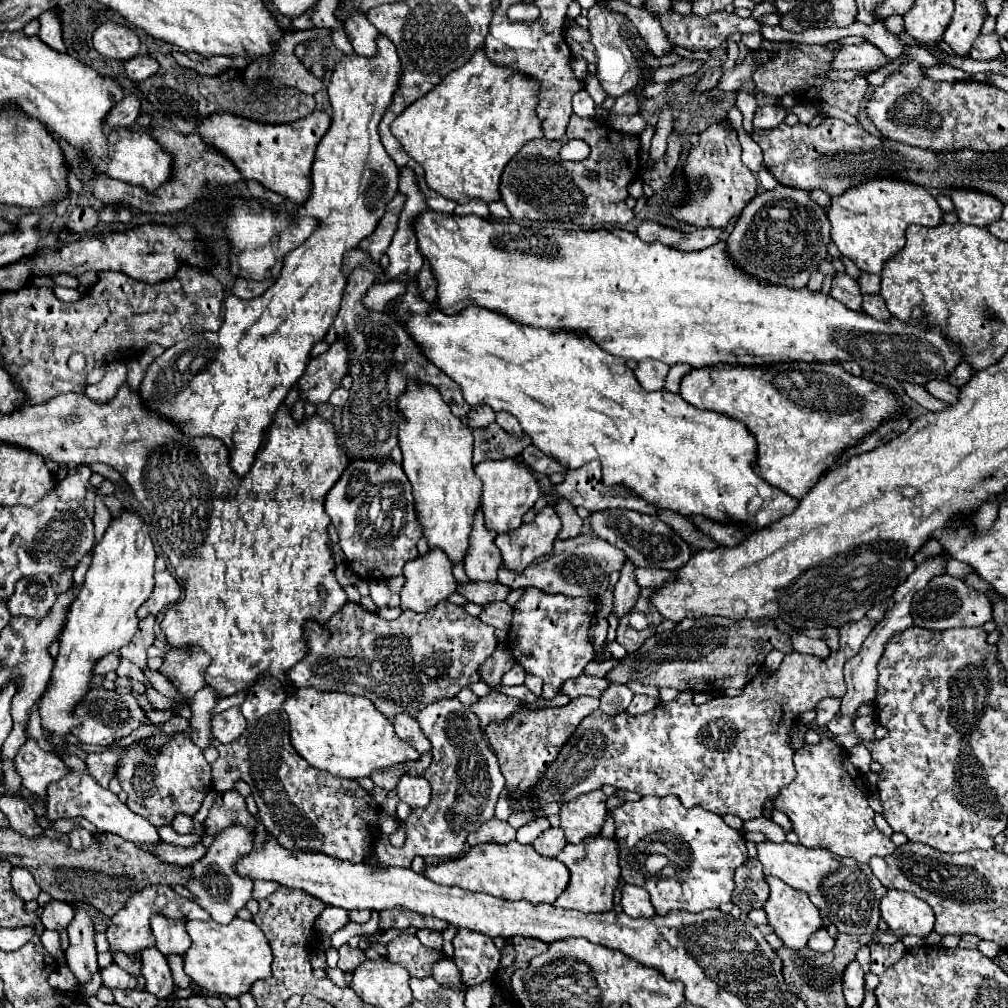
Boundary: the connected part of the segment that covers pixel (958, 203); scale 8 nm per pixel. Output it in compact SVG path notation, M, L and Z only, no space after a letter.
M951 190L951 200L955 204L955 212L961 222L973 226L989 226L991 222L1001 218L1003 204L989 194L979 194L977 190Z

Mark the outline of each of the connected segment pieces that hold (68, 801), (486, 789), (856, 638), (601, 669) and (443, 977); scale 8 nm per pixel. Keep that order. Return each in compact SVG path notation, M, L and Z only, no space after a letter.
M67 754L63 758L63 762L71 768L67 772L67 776L59 782L53 782L47 788L47 812L45 818L49 820L59 820L59 818L75 818L75 816L83 816L89 822L93 822L97 826L99 832L111 832L117 834L121 838L125 838L127 842L133 844L143 844L143 846L151 846L155 842L161 842L161 836L157 832L157 828L147 822L145 818L141 818L139 814L133 814L111 790L101 788L89 774L85 768L85 762L73 754Z
M445 698L425 706L419 712L417 722L433 744L433 762L425 772L425 780L431 784L433 794L425 808L413 808L405 820L407 840L403 848L394 848L385 834L375 842L378 861L385 864L387 861L389 866L409 868L413 856L443 860L461 858L467 850L467 836L493 818L497 798L505 786L499 762L481 734L479 718L457 698Z
M863 616L857 622L847 622L839 628L839 650L831 650L827 658L815 658L813 654L791 652L783 658L781 666L771 672L765 664L757 672L757 676L747 682L739 696L717 696L709 702L695 706L691 702L689 692L681 692L673 702L659 702L655 710L647 714L629 716L625 712L617 716L607 716L601 710L595 710L577 726L575 734L559 752L557 760L547 768L543 780L529 794L515 794L515 798L523 800L525 808L545 808L555 802L569 802L577 796L597 790L603 784L611 784L617 790L637 792L641 796L667 796L677 794L683 806L693 808L701 806L719 816L735 814L743 822L751 818L763 816L765 802L777 798L779 790L791 780L795 780L793 768L793 746L791 746L791 726L799 718L799 714L807 710L815 710L815 706L827 698L841 698L845 694L843 682L843 666L849 658L853 658L867 634L875 628L875 620Z
M615 658L601 663L592 660L586 665L583 671L585 675L603 677L613 667L615 667Z
M443 958L443 960L435 962L435 966L433 966L433 978L441 986L451 986L455 990L465 990L463 978L459 974L459 968L455 966L455 962L451 958Z

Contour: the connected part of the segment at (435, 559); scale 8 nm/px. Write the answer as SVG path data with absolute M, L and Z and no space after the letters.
M429 550L427 556L407 562L403 568L403 576L405 584L401 588L401 610L427 612L435 608L439 602L447 600L451 594L457 594L457 582L451 574L451 562L447 554L443 554L441 550Z

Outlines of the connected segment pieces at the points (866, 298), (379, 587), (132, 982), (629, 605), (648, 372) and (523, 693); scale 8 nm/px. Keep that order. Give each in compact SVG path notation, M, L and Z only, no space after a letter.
M863 294L863 312L871 314L873 318L889 318L889 310L885 306L885 300L879 294Z
M373 580L369 584L371 588L371 600L377 604L377 608L395 608L399 606L399 594L393 594L385 580Z
M115 962L101 970L101 978L103 978L103 986L109 990L135 990L137 988L137 978L127 974Z
M627 560L623 570L621 570L621 576L619 576L617 584L615 584L615 590L613 590L613 594L615 594L615 598L613 598L613 614L617 616L617 620L621 620L627 612L633 610L633 606L635 606L635 602L639 598L639 592L641 592L641 588L635 582L633 568L635 566Z
M643 360L635 368L635 376L645 390L661 390L667 372L669 366L665 362L655 362L655 360Z
M504 686L496 688L497 691L504 693L507 696L515 697L523 702L532 703L536 700L536 696L525 686Z

